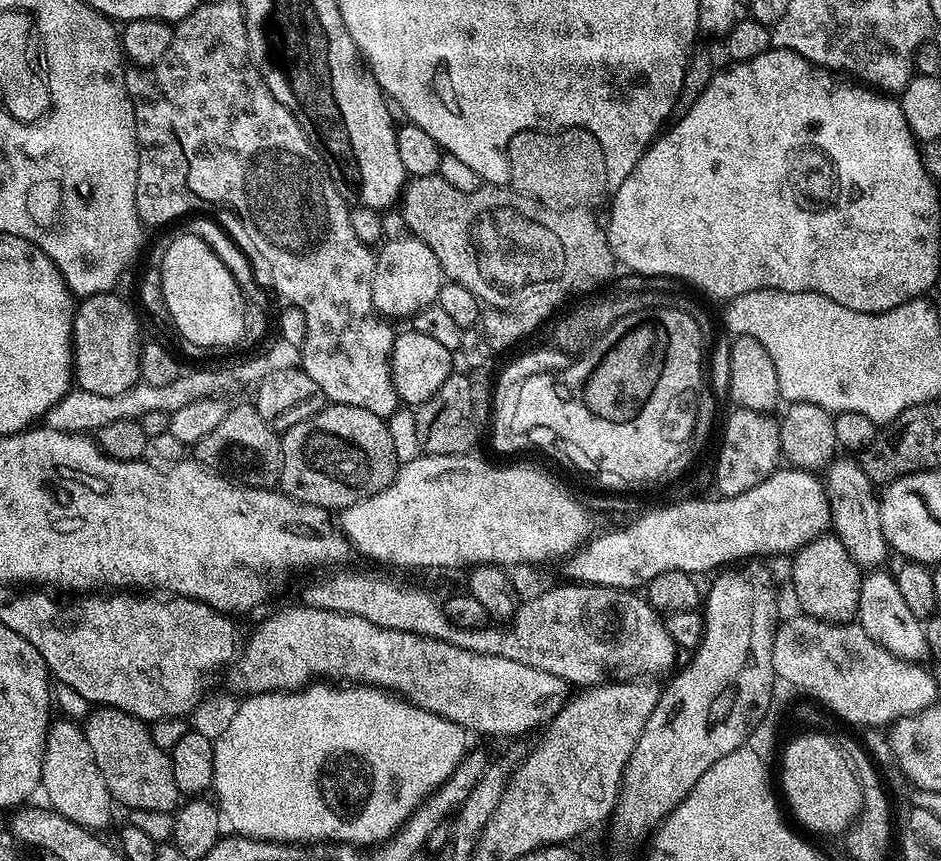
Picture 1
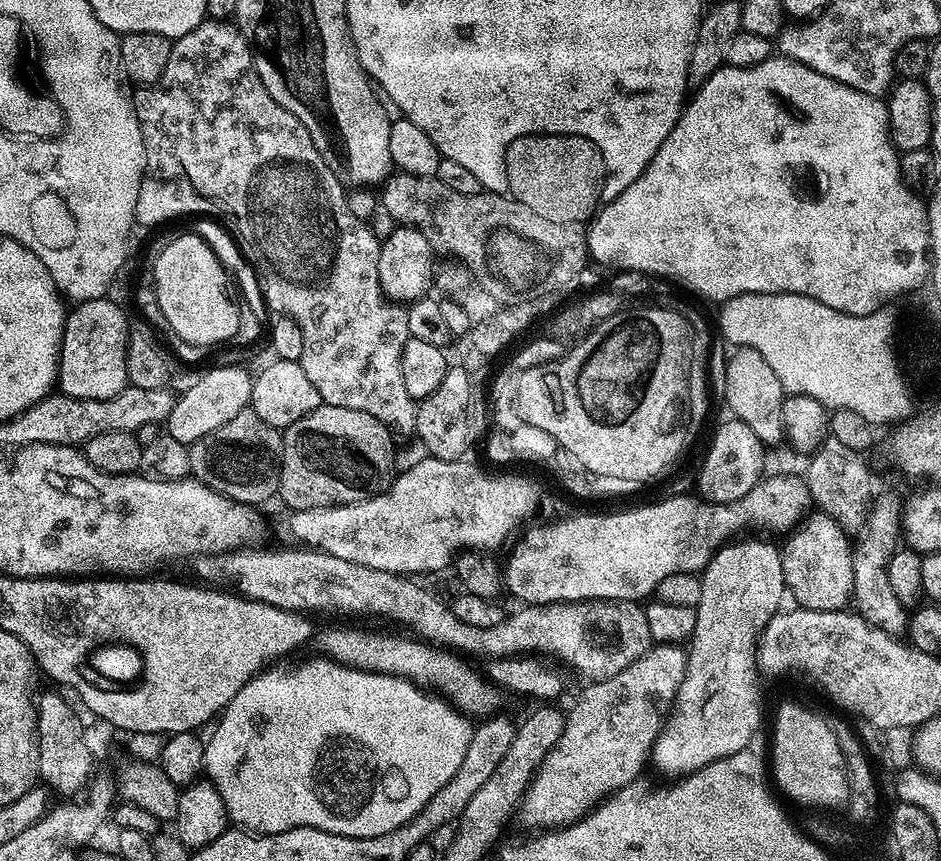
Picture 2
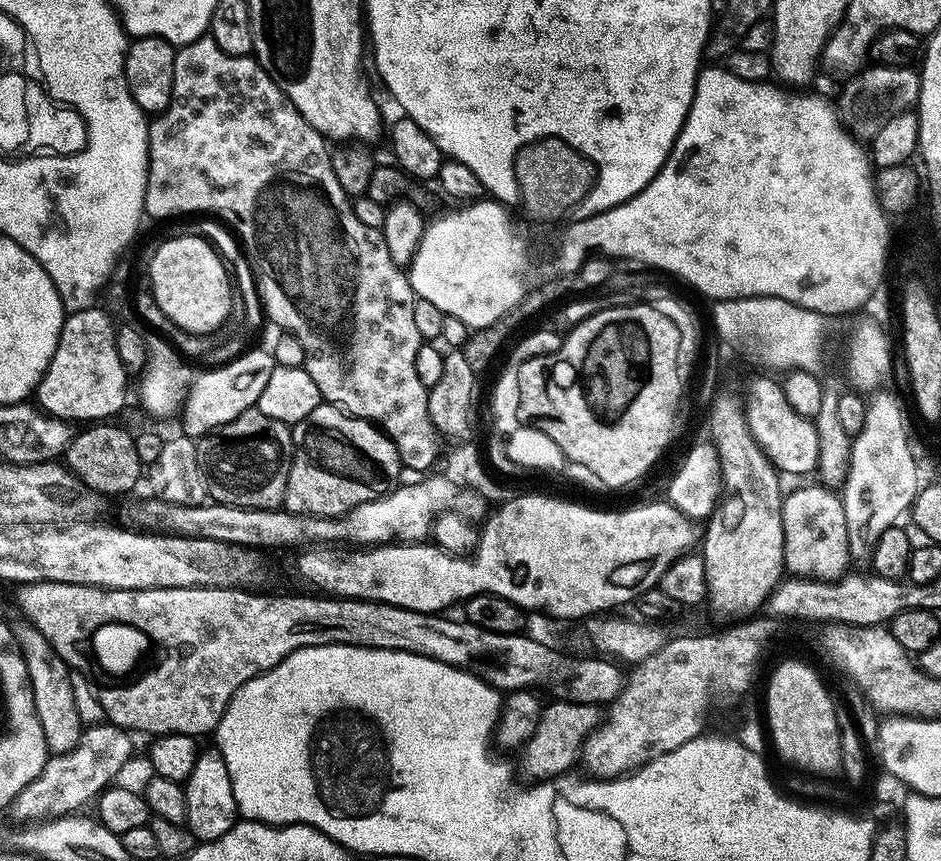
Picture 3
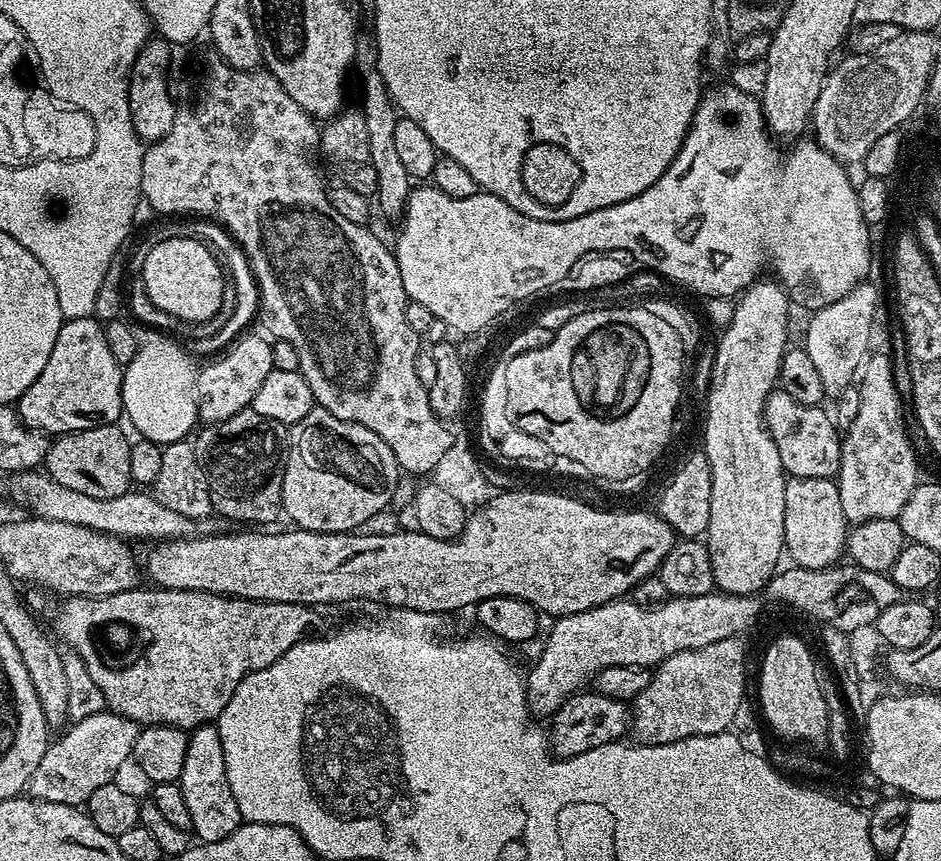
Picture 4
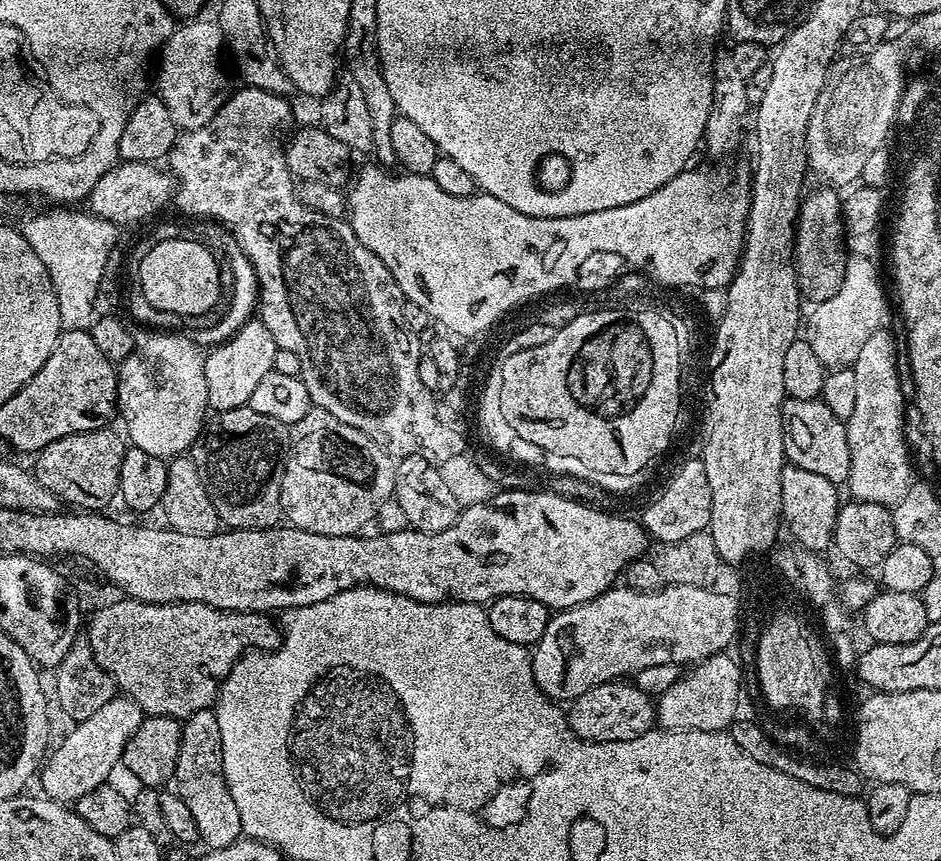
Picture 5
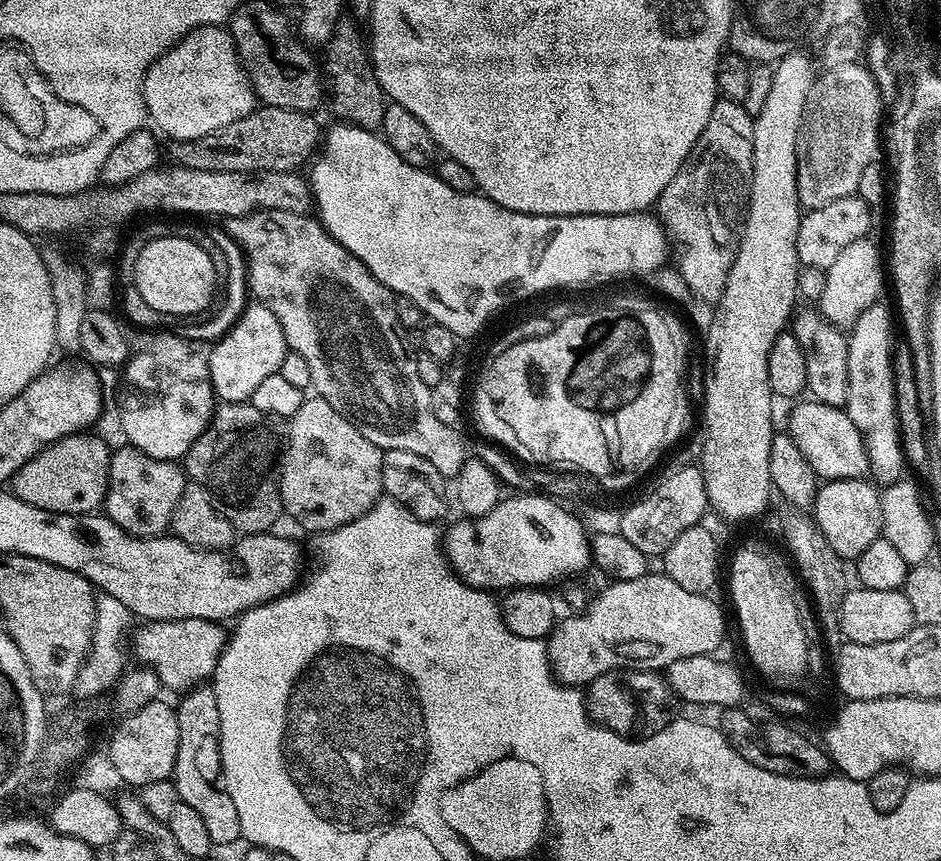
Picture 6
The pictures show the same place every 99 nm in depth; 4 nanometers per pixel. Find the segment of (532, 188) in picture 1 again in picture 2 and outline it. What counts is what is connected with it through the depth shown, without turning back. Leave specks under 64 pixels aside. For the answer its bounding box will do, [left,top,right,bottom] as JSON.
[506,133,607,226]

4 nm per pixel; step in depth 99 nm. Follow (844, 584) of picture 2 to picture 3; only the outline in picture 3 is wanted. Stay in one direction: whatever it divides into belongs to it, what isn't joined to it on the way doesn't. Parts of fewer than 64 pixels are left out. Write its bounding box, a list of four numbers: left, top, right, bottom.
[782,482,854,580]

